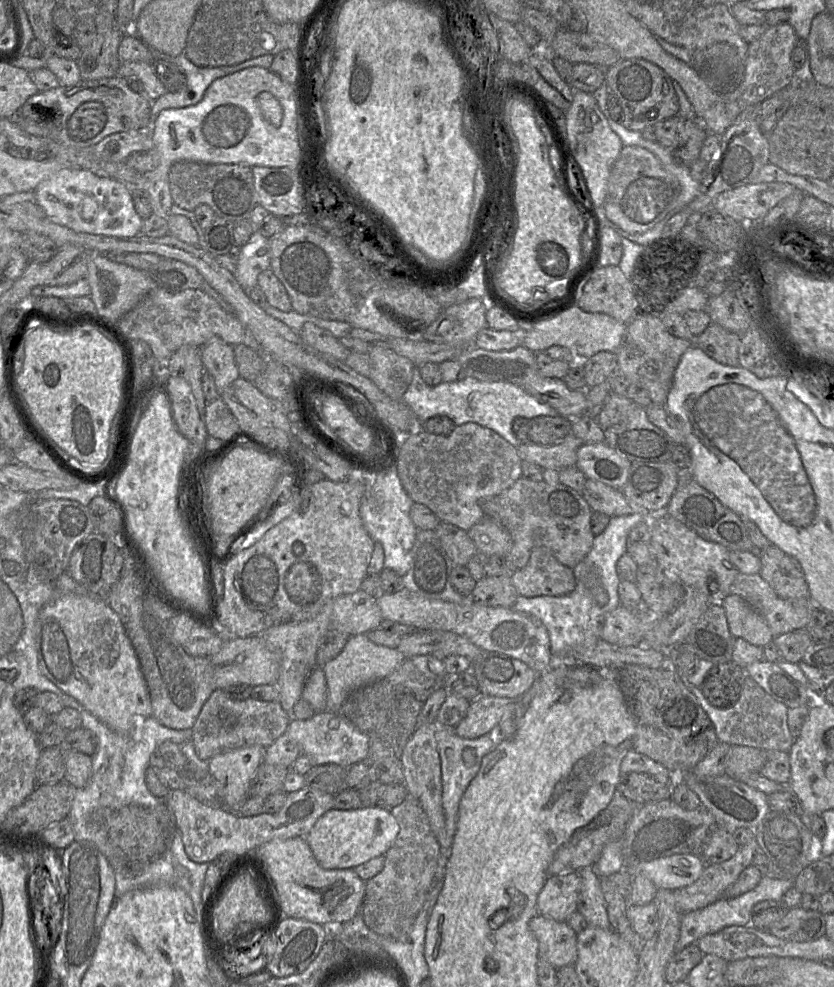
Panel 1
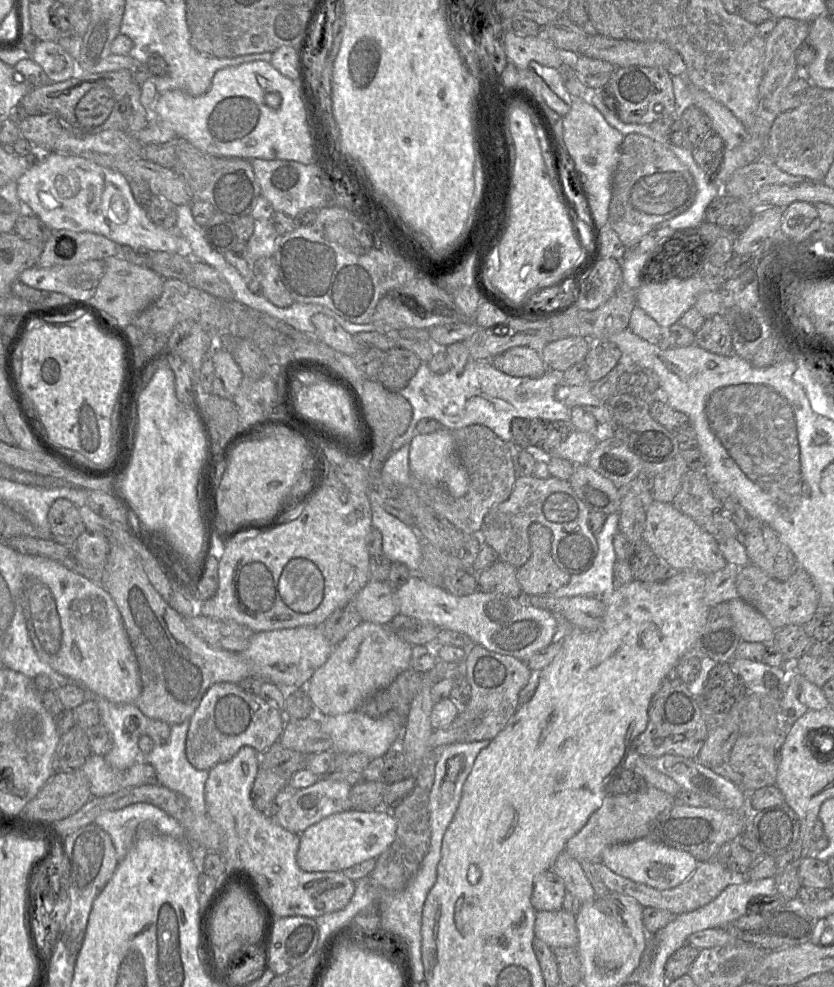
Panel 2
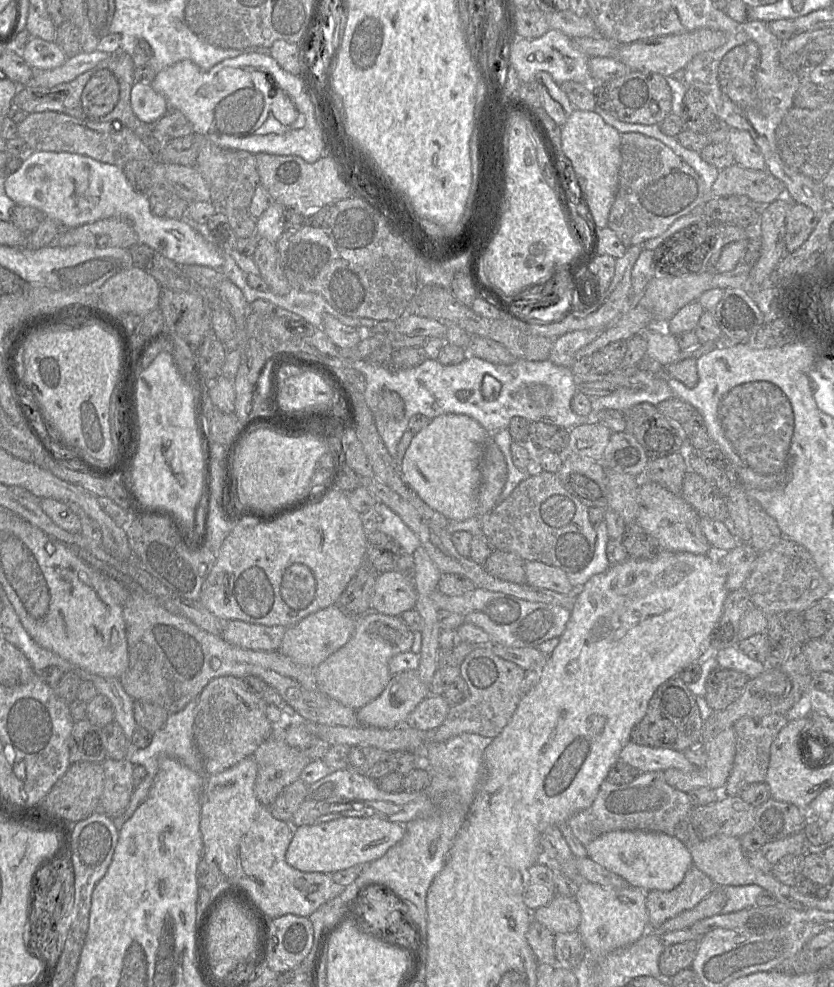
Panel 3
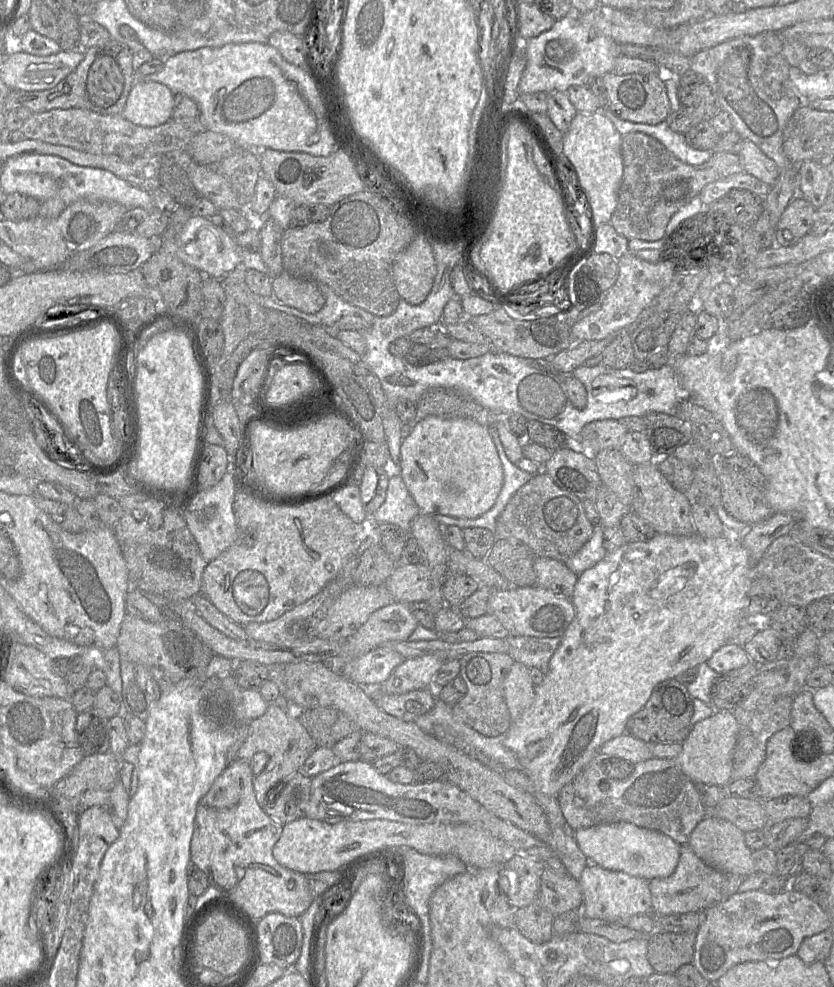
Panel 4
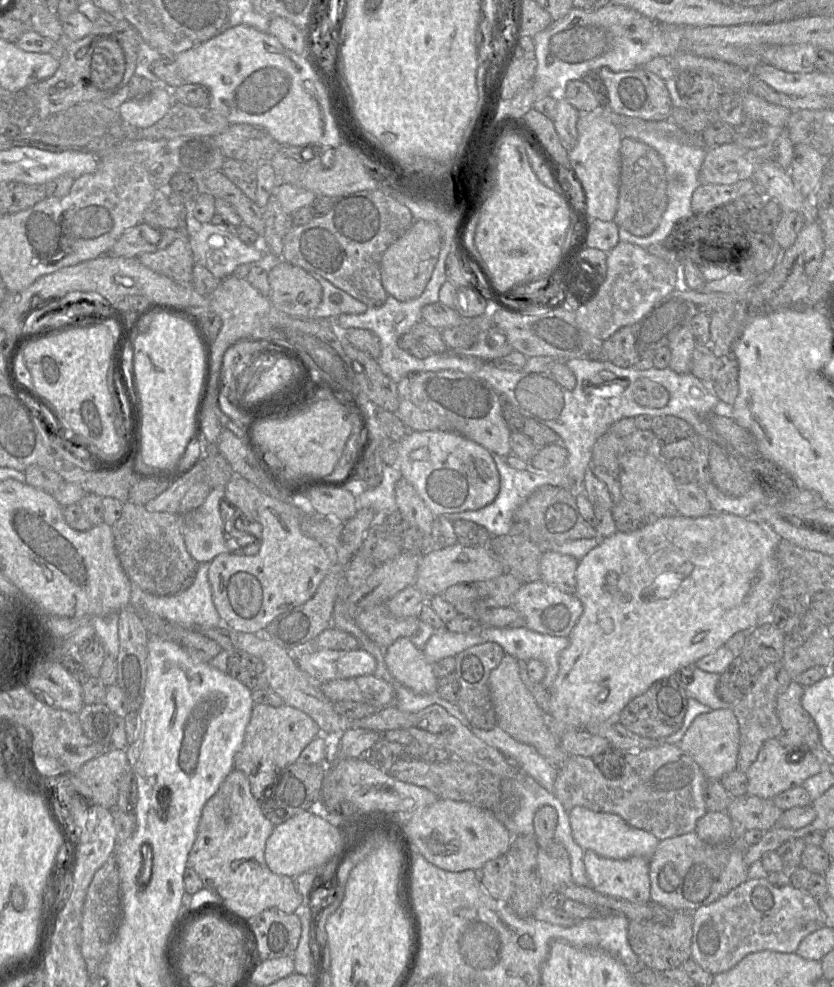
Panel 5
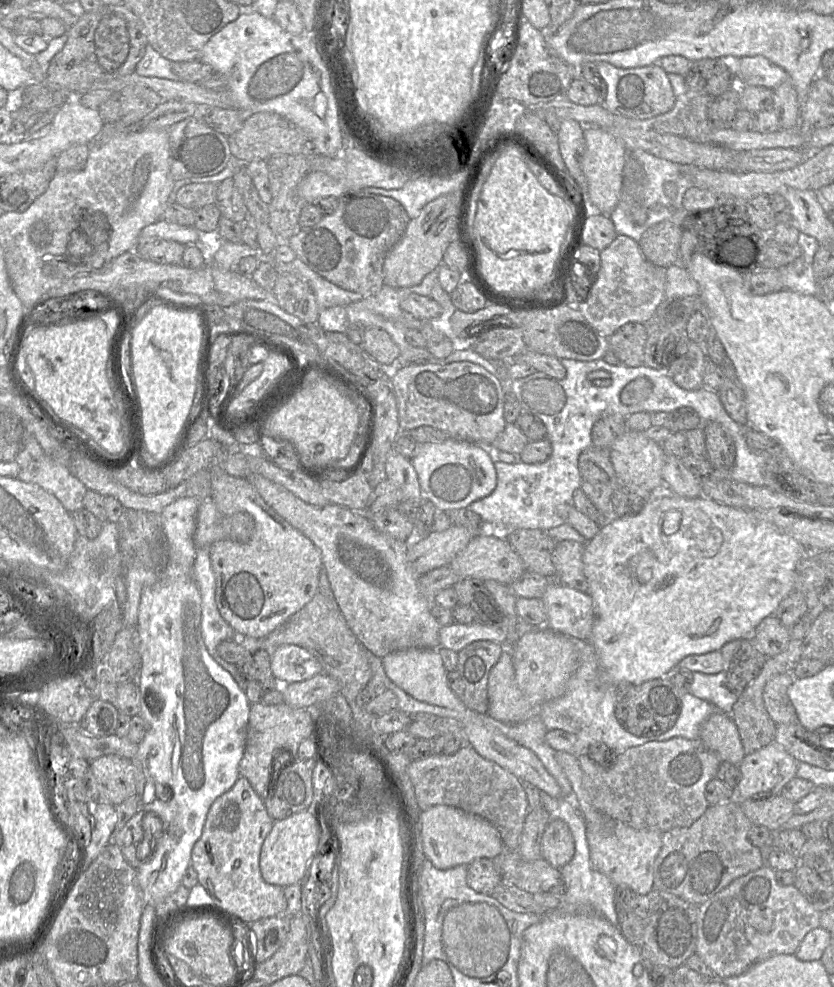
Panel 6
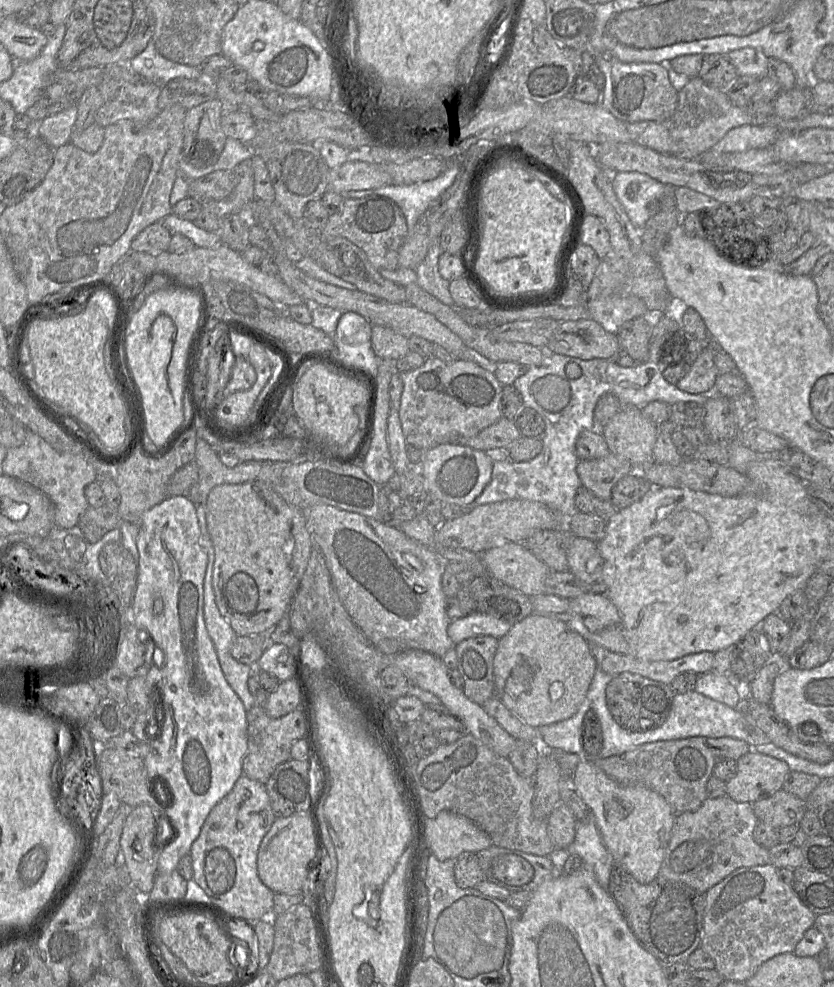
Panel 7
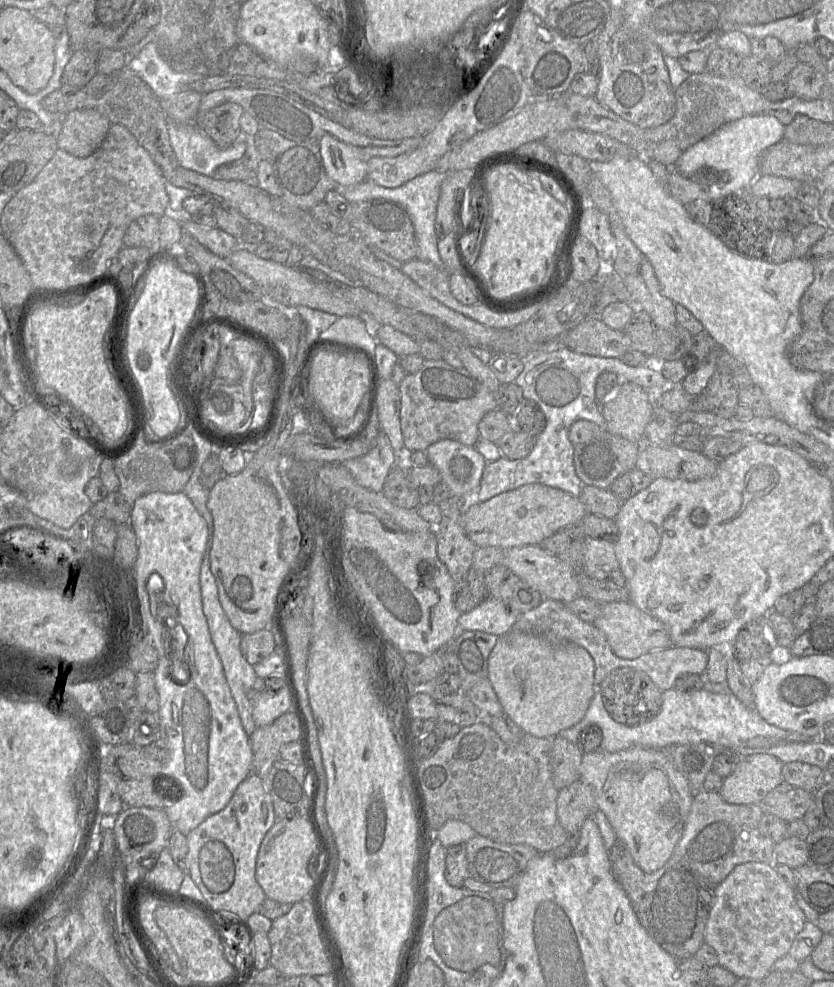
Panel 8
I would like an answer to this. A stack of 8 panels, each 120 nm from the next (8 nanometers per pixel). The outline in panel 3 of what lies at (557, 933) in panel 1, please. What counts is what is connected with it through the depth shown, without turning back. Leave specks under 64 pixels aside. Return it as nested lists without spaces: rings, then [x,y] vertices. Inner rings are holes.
[[[556,894],[547,905],[533,911],[532,918],[554,934],[573,932],[580,924],[580,907],[575,897]]]

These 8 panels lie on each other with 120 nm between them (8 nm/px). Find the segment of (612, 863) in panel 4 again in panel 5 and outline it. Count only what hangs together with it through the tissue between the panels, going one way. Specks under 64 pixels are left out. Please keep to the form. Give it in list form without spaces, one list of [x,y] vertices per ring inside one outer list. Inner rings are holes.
[[[575,806],[569,812],[572,836],[584,850],[593,850],[598,855],[611,859],[641,856],[650,859],[659,843],[653,834],[628,825],[620,816],[608,812],[595,812]]]

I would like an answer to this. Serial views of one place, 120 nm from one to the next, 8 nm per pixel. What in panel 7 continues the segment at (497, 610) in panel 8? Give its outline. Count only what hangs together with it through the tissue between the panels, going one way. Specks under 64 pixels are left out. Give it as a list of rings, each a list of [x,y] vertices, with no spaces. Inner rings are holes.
[[[474,613],[451,621],[448,626],[448,636],[457,645],[461,641],[477,637],[492,636],[500,639],[511,629],[512,624],[485,613]]]

